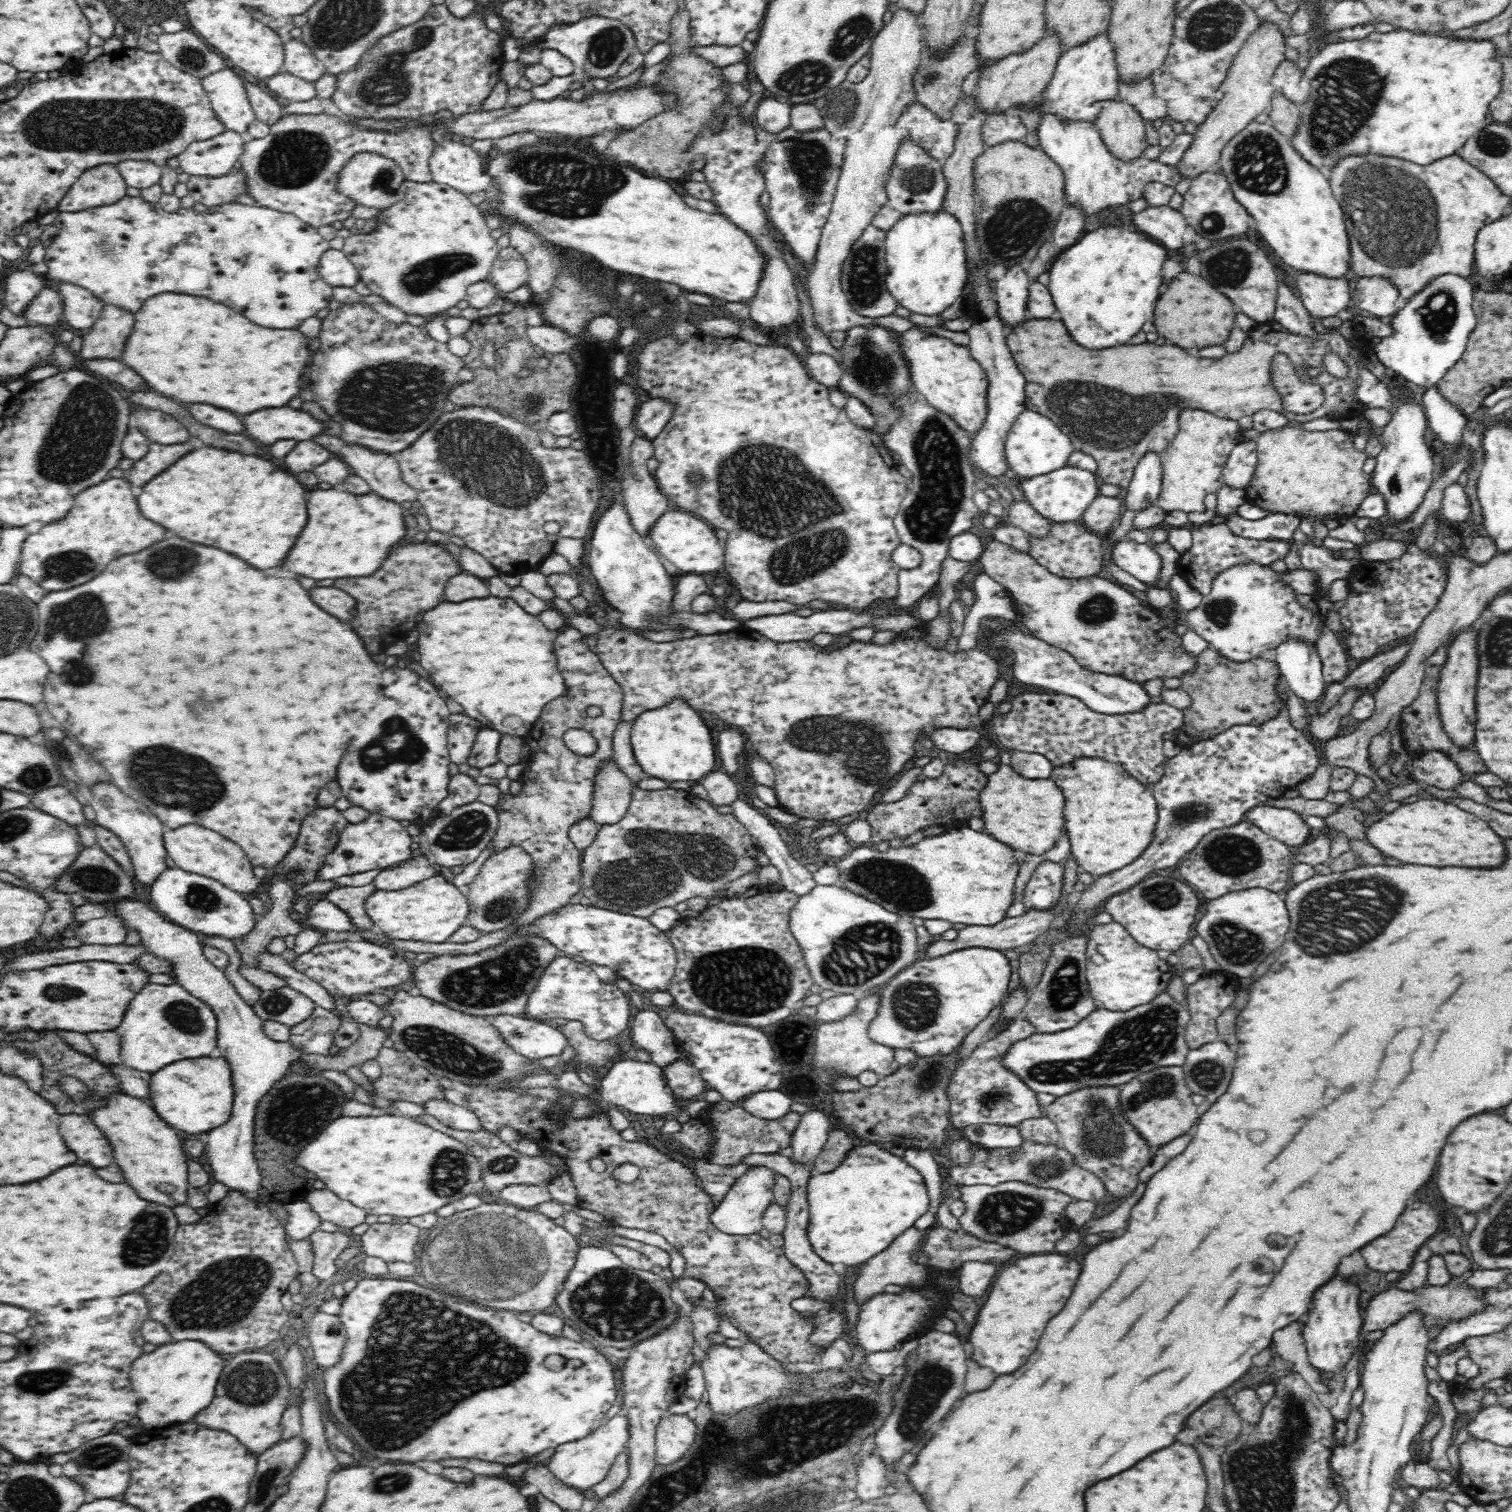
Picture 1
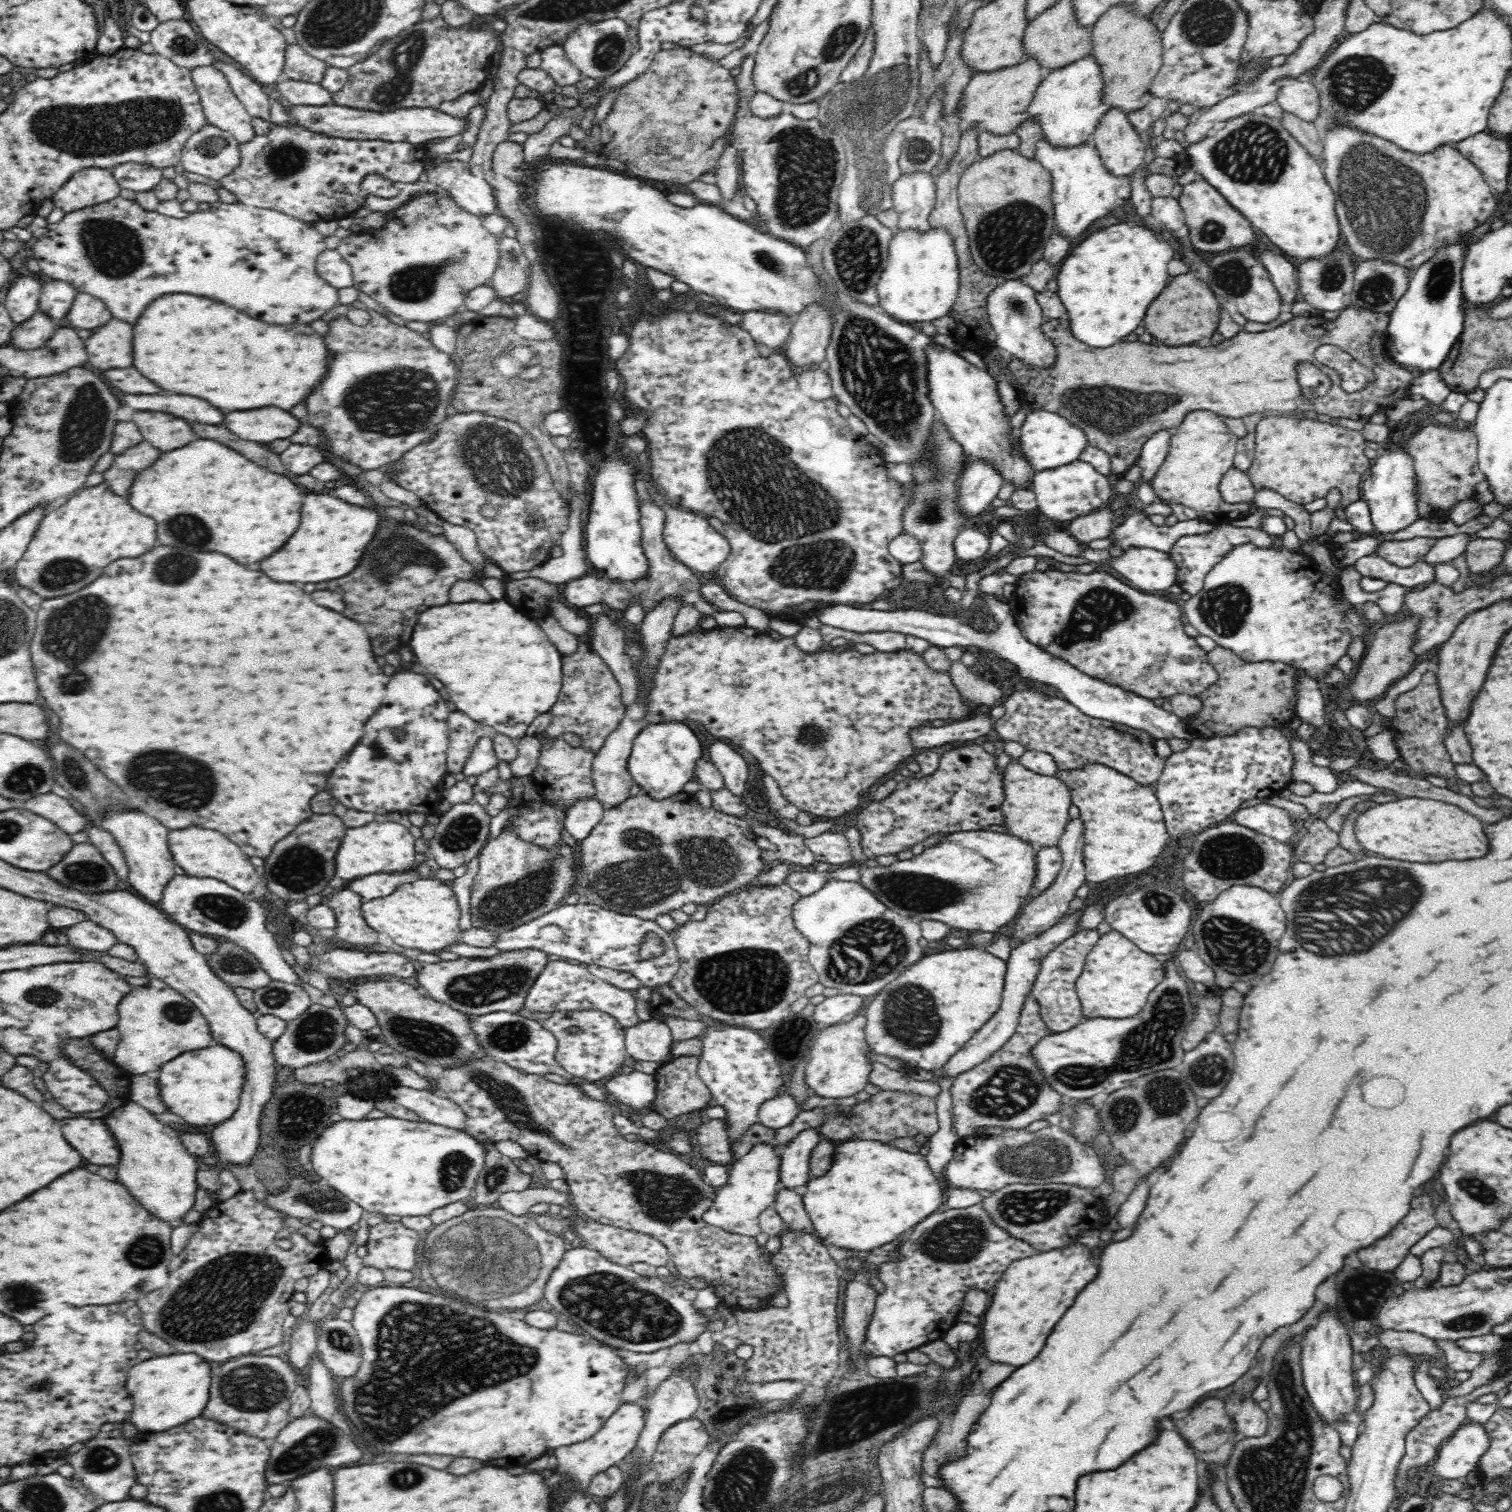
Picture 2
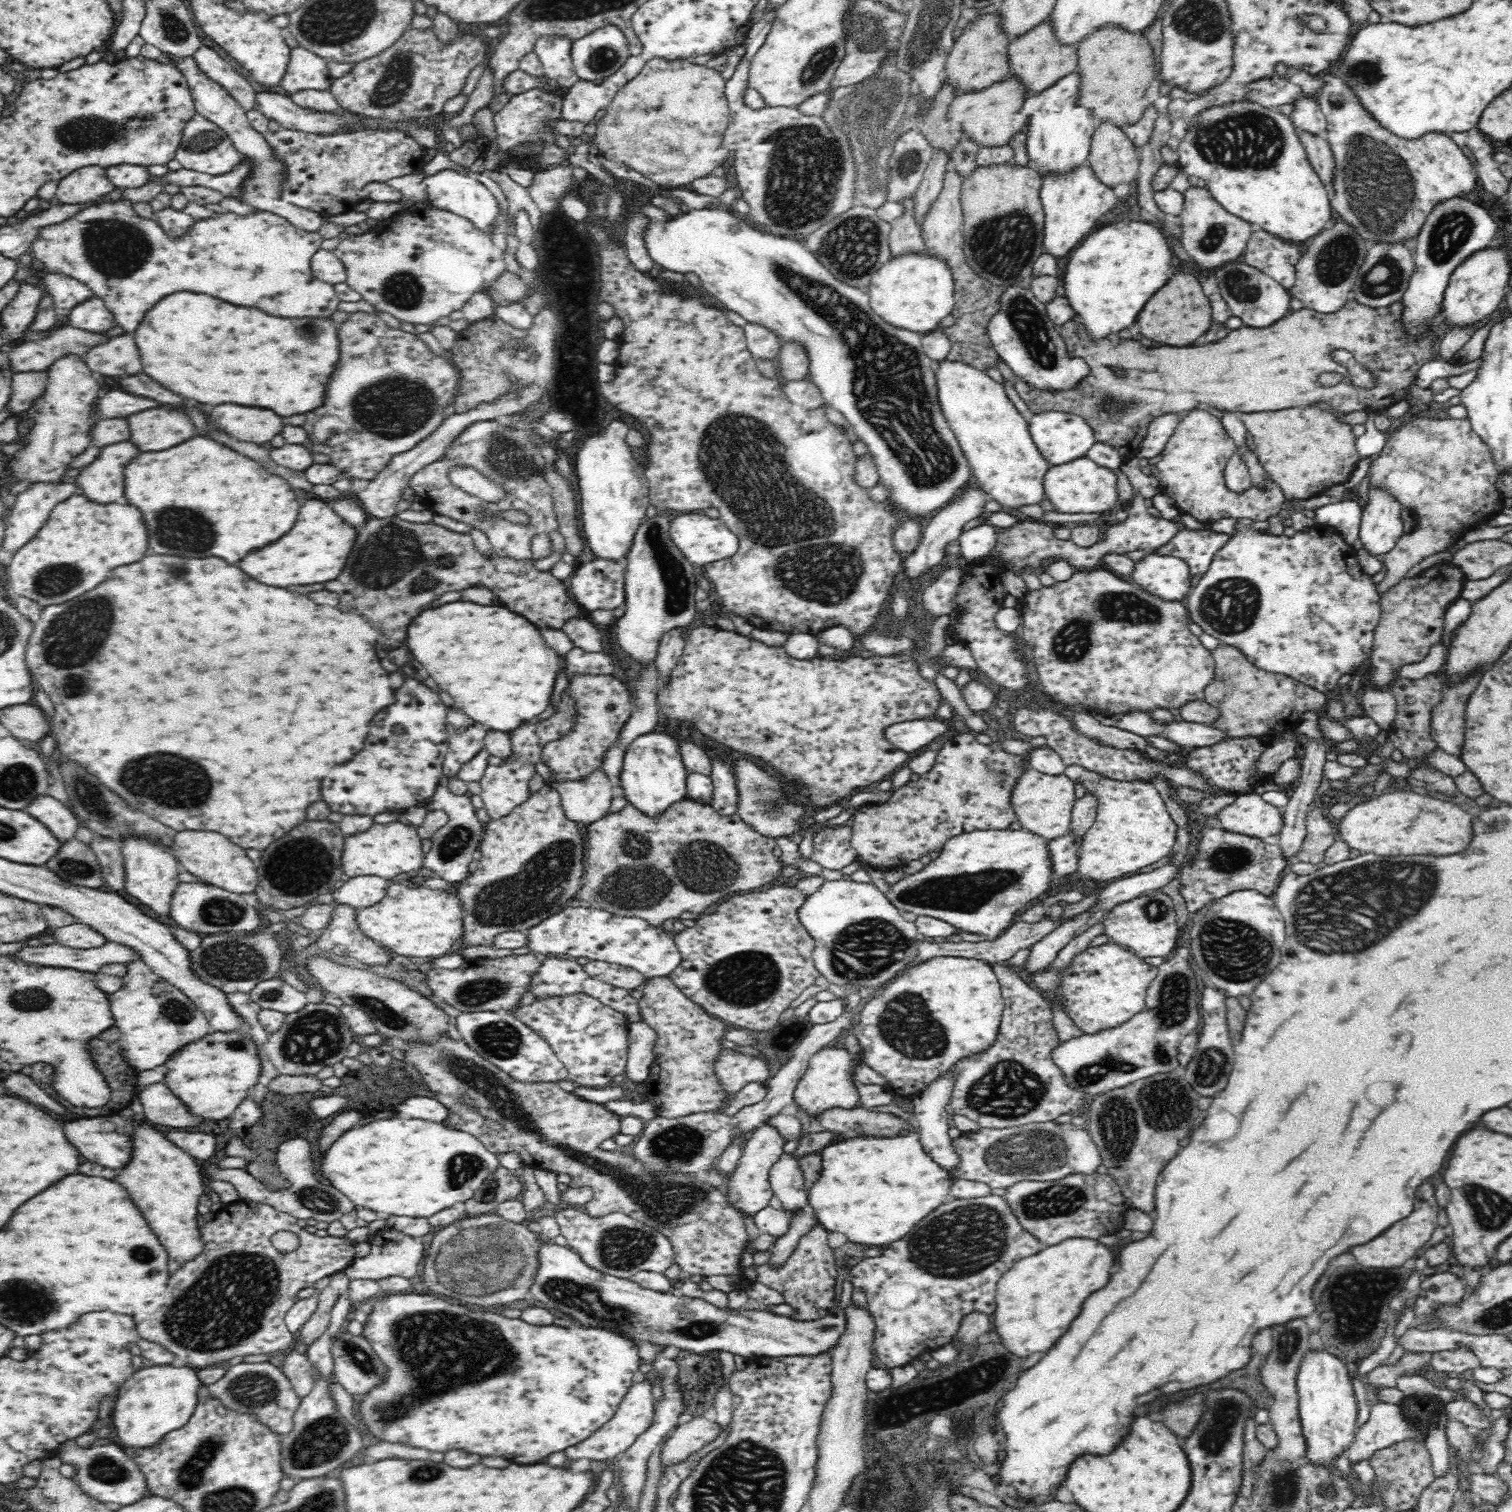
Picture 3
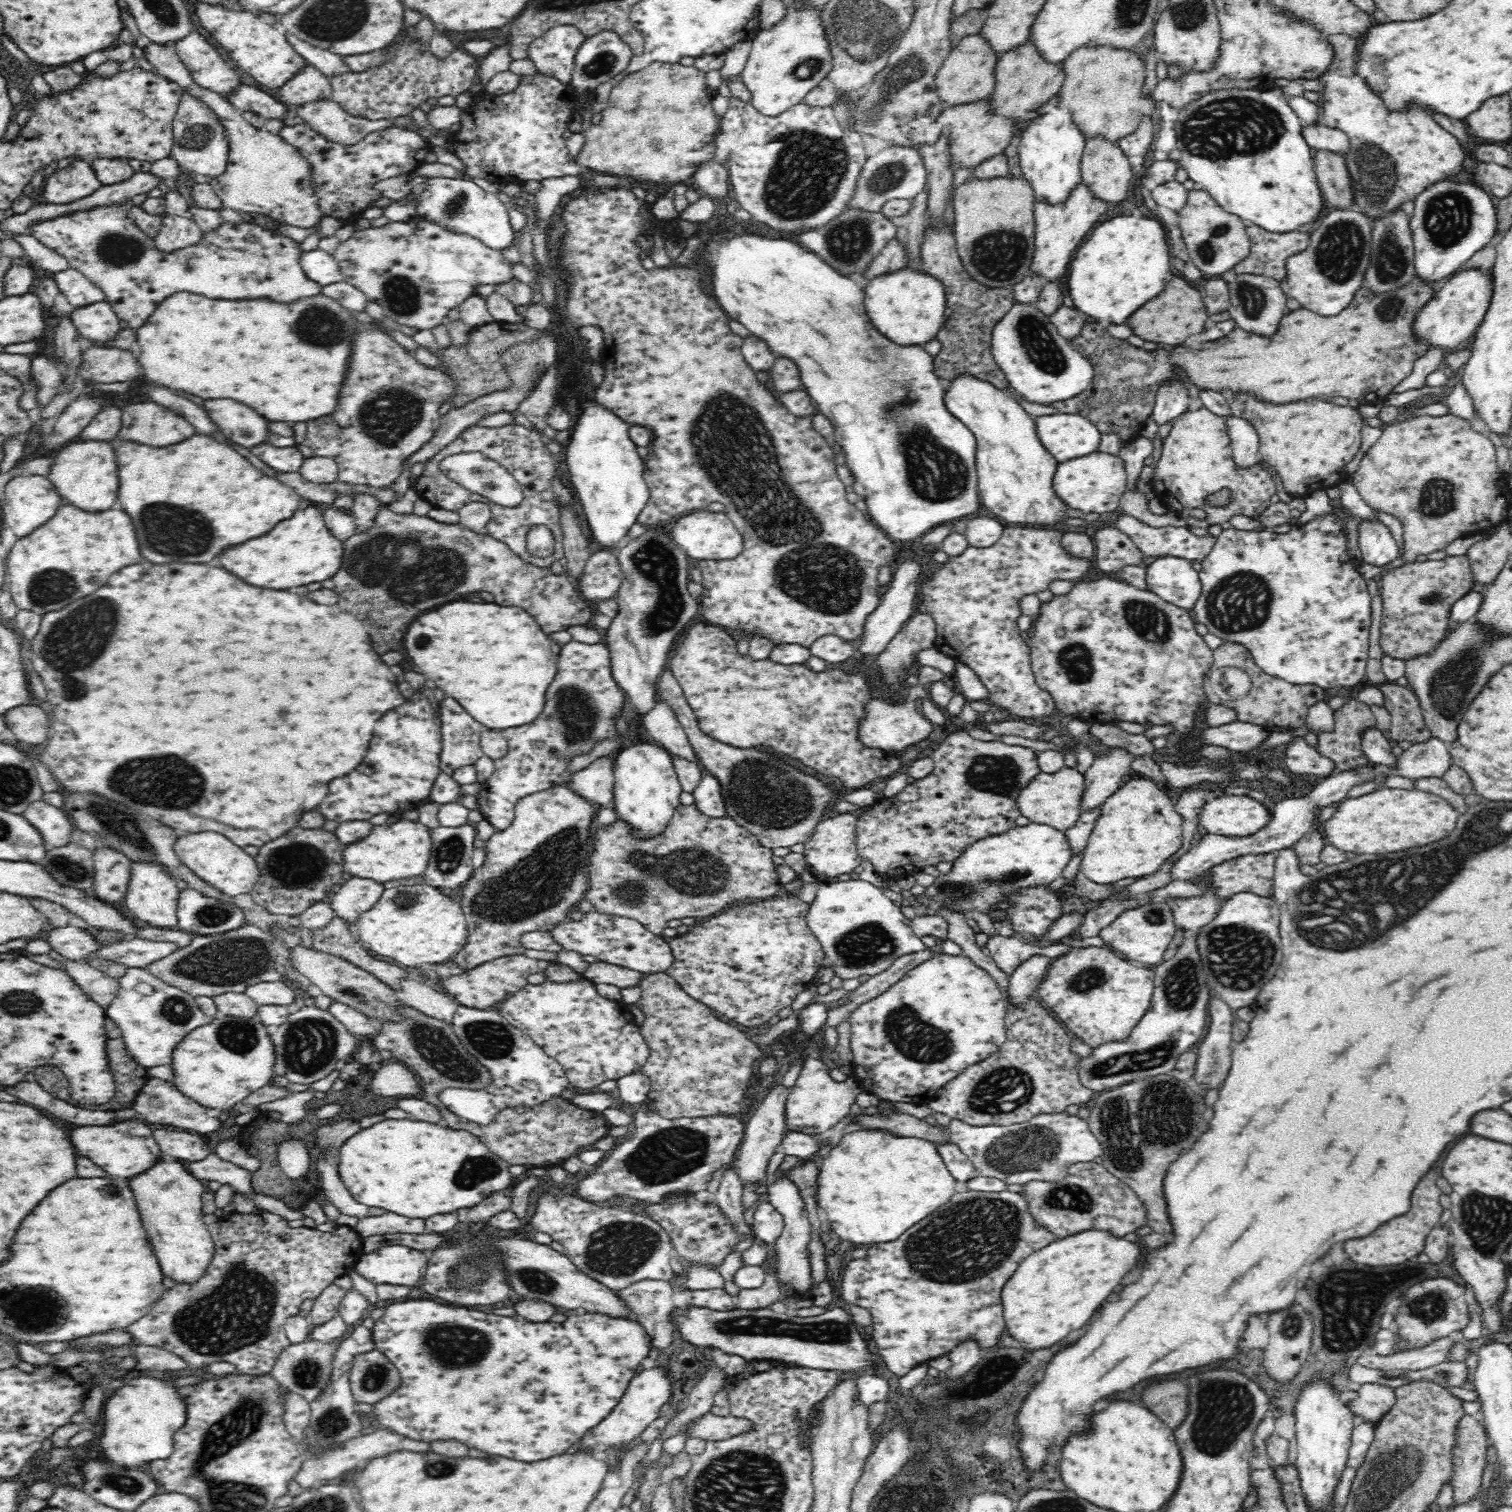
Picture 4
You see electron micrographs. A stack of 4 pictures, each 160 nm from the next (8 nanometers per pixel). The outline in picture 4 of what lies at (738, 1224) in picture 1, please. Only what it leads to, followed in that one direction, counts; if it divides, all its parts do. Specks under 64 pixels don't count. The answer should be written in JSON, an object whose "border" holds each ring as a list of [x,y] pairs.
{"border":[[[778,1084],[774,1086],[756,1106],[754,1114],[750,1114],[750,1119],[745,1123],[743,1141],[740,1143],[736,1160],[732,1166],[736,1170],[739,1178],[744,1180],[744,1184],[759,1184],[756,1187],[756,1194],[767,1192],[766,1173],[770,1157],[776,1152],[776,1148],[783,1141],[785,1127],[785,1104],[791,1088]]]}

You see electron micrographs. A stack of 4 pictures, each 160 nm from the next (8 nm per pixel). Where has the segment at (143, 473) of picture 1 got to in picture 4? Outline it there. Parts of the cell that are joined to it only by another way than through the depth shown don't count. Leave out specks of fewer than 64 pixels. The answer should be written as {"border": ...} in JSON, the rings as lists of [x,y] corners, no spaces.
{"border":[[[92,440],[73,441],[51,458],[52,466],[45,477],[52,483],[64,504],[72,504],[74,508],[84,512],[110,510],[116,504],[118,476],[116,476],[116,458],[110,444]]]}

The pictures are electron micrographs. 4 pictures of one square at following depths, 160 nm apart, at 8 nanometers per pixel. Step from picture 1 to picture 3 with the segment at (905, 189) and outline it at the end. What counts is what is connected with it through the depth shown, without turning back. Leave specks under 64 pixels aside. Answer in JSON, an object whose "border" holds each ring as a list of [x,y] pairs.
{"border":[[[910,198],[902,202],[907,207],[907,214],[891,223],[888,239],[891,258],[899,257],[900,254],[924,254],[926,251],[920,224],[916,224],[911,217],[914,201]]]}

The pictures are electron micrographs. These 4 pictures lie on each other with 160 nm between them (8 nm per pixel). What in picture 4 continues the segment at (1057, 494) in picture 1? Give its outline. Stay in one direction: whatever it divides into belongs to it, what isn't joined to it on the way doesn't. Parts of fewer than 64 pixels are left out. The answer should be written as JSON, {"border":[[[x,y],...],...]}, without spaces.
{"border":[[[1094,451],[1086,456],[1059,462],[1054,476],[1055,491],[1072,509],[1089,512],[1112,512],[1118,508],[1122,494],[1127,491],[1127,470],[1119,453]]]}

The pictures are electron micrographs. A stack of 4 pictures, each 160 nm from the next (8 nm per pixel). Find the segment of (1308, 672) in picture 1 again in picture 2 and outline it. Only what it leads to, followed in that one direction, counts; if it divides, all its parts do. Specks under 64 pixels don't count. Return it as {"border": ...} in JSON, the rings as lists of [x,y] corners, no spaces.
{"border":[[[1298,671],[1301,680],[1299,682],[1298,704],[1296,704],[1297,723],[1312,726],[1320,736],[1320,728],[1326,724],[1326,704],[1320,692],[1318,683],[1308,679],[1307,674]]]}

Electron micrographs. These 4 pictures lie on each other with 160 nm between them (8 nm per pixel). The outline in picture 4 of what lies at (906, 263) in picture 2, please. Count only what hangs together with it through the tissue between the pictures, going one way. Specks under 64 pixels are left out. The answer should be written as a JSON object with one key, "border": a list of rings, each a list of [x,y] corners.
{"border":[[[902,268],[892,274],[874,278],[863,285],[865,313],[874,329],[896,346],[924,347],[945,324],[945,294],[943,286],[929,274],[918,274]]]}

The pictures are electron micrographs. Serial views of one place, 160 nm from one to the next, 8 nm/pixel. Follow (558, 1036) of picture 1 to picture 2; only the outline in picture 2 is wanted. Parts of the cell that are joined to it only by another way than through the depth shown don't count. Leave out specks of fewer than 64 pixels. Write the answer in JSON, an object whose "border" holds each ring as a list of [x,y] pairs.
{"border":[[[489,1012],[480,1016],[465,1014],[469,1020],[469,1030],[476,1036],[478,1050],[482,1055],[504,1063],[521,1074],[544,1075],[558,1074],[575,1083],[572,1074],[560,1066],[556,1061],[558,1042],[552,1032],[546,1031],[538,1021],[525,1018],[518,1013]]]}

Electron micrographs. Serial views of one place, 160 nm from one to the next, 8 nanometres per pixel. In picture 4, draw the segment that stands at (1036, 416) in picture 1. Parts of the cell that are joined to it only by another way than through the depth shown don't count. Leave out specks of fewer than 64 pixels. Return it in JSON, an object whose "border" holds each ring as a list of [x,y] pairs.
{"border":[[[1056,413],[1035,417],[1036,432],[1058,462],[1098,451],[1102,431],[1079,414]]]}

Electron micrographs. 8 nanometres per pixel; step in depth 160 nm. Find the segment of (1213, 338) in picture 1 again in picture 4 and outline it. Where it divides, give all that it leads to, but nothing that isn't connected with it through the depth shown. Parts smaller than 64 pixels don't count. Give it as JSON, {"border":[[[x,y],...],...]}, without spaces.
{"border":[[[1174,278],[1166,284],[1164,292],[1158,298],[1152,298],[1140,310],[1136,310],[1136,314],[1132,314],[1126,320],[1126,324],[1130,324],[1134,334],[1146,342],[1178,344],[1178,342],[1184,342],[1186,338],[1200,334],[1204,330],[1206,312],[1204,312],[1200,292],[1196,292],[1192,286],[1188,286],[1182,278]]]}

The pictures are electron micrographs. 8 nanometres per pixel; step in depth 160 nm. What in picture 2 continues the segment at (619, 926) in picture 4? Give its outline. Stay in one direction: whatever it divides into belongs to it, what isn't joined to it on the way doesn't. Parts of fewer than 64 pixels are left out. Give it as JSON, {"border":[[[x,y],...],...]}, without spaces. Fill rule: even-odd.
{"border":[[[566,904],[532,920],[516,926],[508,932],[500,933],[494,948],[501,951],[541,950],[544,954],[565,961],[597,964],[611,969],[630,971],[650,988],[671,982],[679,971],[679,952],[671,931],[664,930],[656,921],[644,920],[632,915],[624,915],[606,910],[594,904]],[[648,936],[660,938],[666,950],[658,957],[640,959],[640,946]]]}

